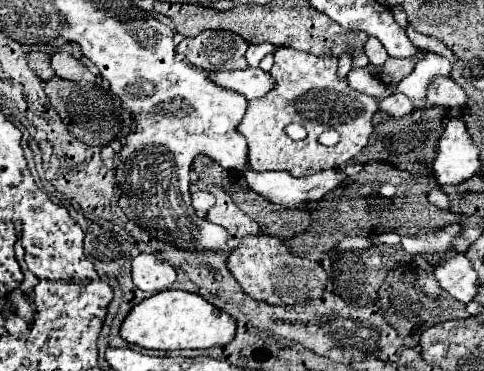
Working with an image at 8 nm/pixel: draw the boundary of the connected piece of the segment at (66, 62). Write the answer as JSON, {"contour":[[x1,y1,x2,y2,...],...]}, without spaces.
{"contour":[[54,53,52,55,52,69,60,79,68,81,94,81,94,75,80,63,80,59,72,57,70,53]]}

